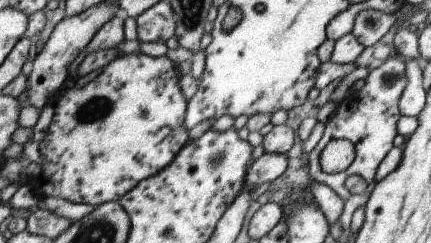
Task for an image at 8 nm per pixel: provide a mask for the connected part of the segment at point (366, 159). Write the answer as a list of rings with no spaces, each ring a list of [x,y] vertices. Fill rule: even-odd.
[[[393,56],[383,61],[379,67],[371,69],[364,78],[361,89],[357,92],[353,91],[348,97],[343,97],[329,114],[324,123],[321,138],[307,155],[308,161],[305,167],[307,175],[313,181],[333,189],[343,202],[351,195],[345,187],[345,179],[349,175],[359,175],[367,185],[374,181],[375,170],[381,163],[381,159],[385,157],[385,153],[393,146],[393,137],[397,134],[395,123],[400,116],[398,99],[401,97],[405,83],[407,79],[405,79],[405,60],[403,59]],[[333,139],[351,141],[355,155],[347,169],[334,174],[323,173],[319,167],[319,153]]]

